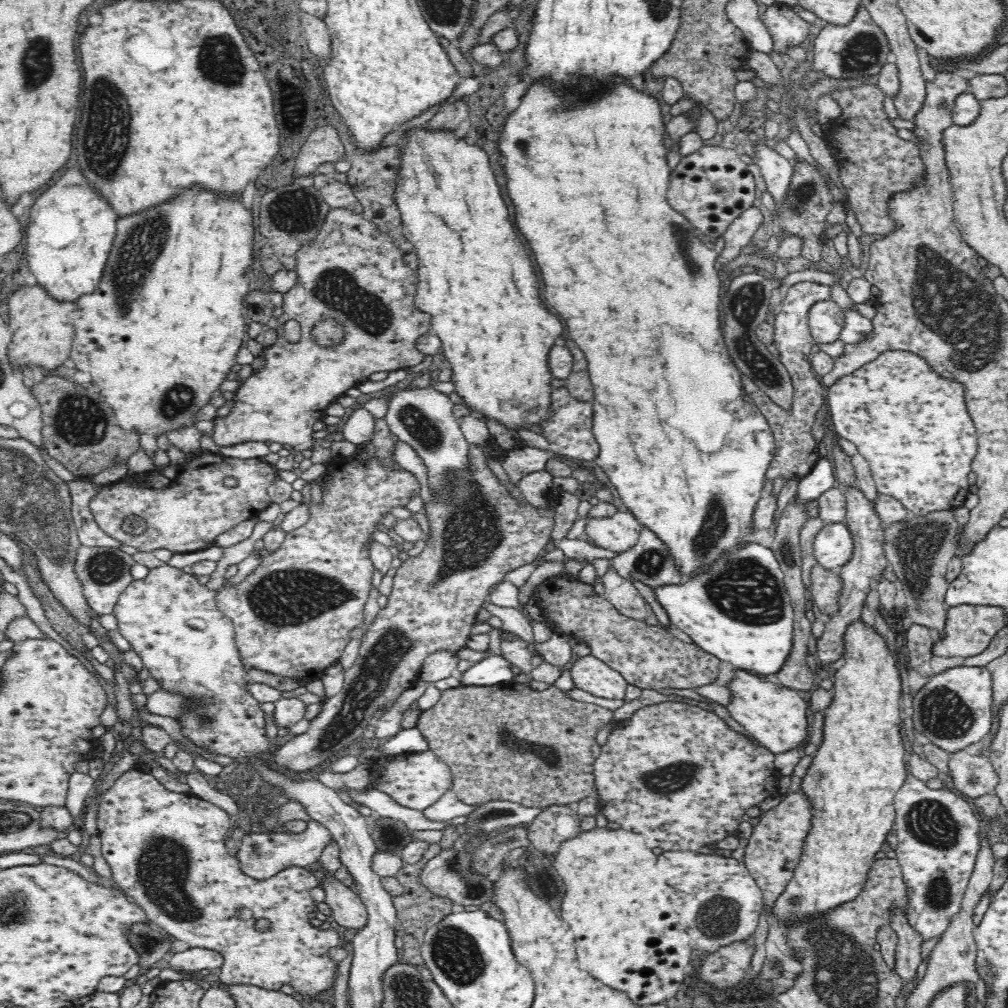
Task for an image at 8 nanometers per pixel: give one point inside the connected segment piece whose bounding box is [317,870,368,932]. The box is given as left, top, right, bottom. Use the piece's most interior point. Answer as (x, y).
(348, 910)

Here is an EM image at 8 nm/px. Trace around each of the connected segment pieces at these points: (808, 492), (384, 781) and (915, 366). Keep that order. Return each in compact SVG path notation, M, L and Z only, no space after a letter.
M818 459L812 470L799 479L795 502L808 502L830 490L834 486L834 466L828 459Z
M431 750L395 755L392 759L382 757L369 765L372 776L370 788L385 792L400 806L412 810L426 810L453 785L453 774L449 766Z
M886 350L869 364L839 378L828 388L828 410L837 434L854 442L868 461L879 493L899 500L911 513L956 509L969 494L968 474L978 452L977 430L964 404L962 384L938 376L922 357L906 350Z

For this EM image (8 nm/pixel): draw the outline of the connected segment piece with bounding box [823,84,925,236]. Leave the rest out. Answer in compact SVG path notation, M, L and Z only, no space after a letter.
M874 84L856 88L834 88L831 97L840 110L837 120L826 123L826 138L838 167L849 206L863 232L885 235L894 230L888 207L893 194L911 189L925 173L920 149L908 134L890 124L884 111L884 93Z

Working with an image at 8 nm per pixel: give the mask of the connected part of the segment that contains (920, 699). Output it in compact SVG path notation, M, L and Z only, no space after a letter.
M958 666L929 678L913 698L910 729L924 734L946 752L958 752L982 740L993 724L993 682L986 667Z

